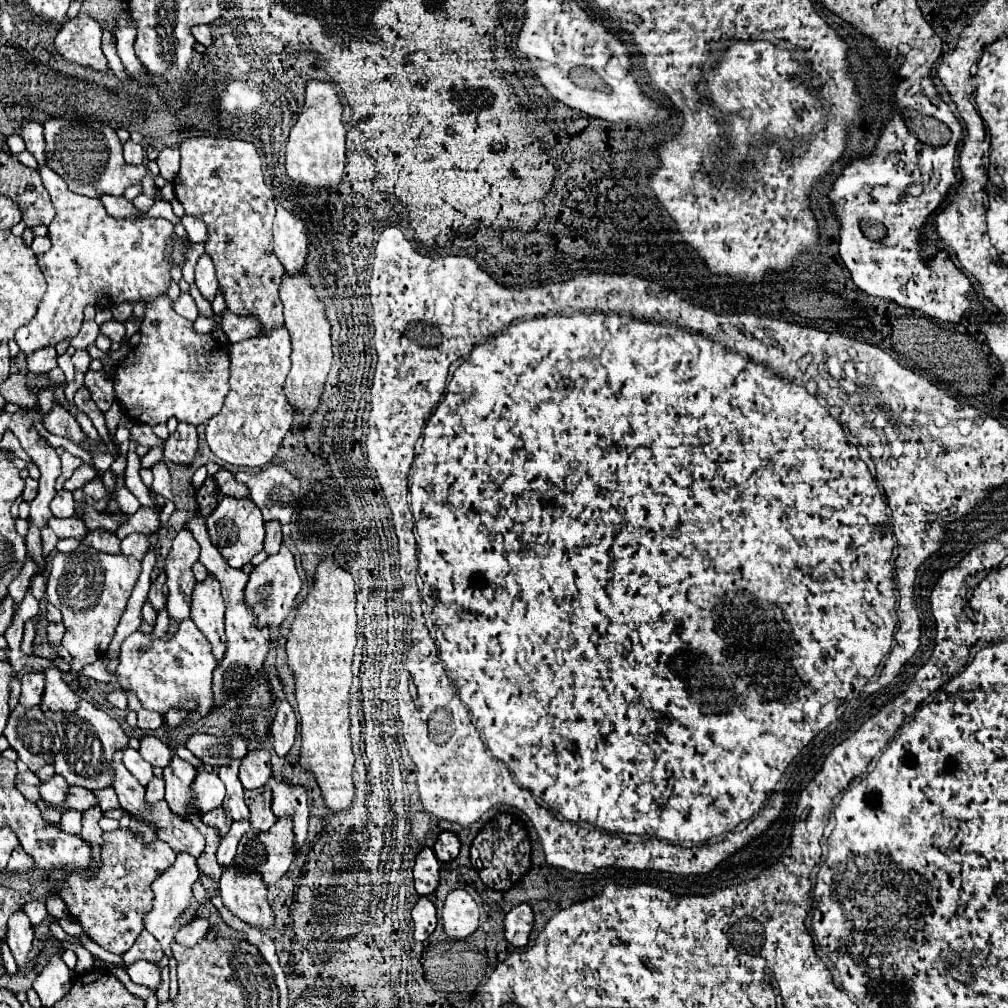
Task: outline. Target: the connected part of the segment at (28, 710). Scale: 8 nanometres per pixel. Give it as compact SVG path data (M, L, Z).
M17 705L11 709L3 735L9 741L9 747L31 771L37 771L45 763L53 763L55 753L61 749L55 723L47 719L37 705Z

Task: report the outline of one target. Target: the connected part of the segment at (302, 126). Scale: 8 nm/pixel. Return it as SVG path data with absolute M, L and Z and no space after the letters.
M309 79L305 91L305 105L295 125L289 131L285 145L285 171L293 181L309 187L337 187L345 169L345 127L341 123L341 103L331 83Z

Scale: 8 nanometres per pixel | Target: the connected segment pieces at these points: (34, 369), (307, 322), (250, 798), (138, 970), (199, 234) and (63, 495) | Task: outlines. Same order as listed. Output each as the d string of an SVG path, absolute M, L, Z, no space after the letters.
M43 347L37 349L37 353L27 355L27 367L31 373L47 373L57 367L57 353L55 347Z
M305 273L297 275L285 275L279 297L283 301L283 315L285 315L285 327L291 333L291 371L285 381L285 395L289 403L303 413L303 419L309 419L315 407L319 405L321 391L331 367L331 323L325 315L325 305L317 297L313 285L307 281Z
M265 787L263 791L245 791L245 801L251 811L249 823L257 831L267 831L277 821L271 813L271 789Z
M143 959L135 961L133 965L129 965L127 973L129 973L133 983L151 987L153 991L157 991L159 983L161 983L161 971L159 971L159 967L155 963L149 963L149 961L143 961Z
M183 215L181 223L183 223L183 227L187 229L189 241L193 241L193 243L207 241L207 227L203 225L203 221L201 221L201 219L197 219L197 217L191 217L191 215Z
M59 491L57 495L55 495L55 499L51 501L51 505L49 505L49 509L51 509L51 515L53 517L73 517L73 513L75 513L75 507L73 507L73 493L69 493L69 491Z

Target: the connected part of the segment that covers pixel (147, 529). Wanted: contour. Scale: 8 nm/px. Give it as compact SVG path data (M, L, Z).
M141 507L137 513L133 515L125 515L127 521L119 527L117 531L117 537L119 539L125 539L127 535L131 533L143 533L143 535L151 535L151 533L157 533L161 529L161 523L159 523L159 515L151 509L151 507Z

